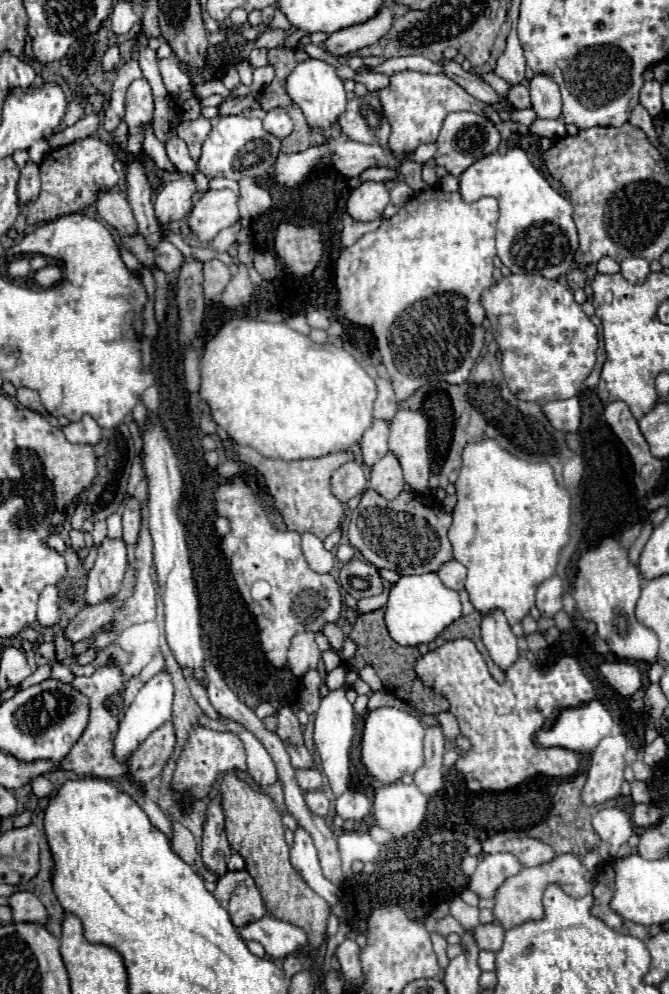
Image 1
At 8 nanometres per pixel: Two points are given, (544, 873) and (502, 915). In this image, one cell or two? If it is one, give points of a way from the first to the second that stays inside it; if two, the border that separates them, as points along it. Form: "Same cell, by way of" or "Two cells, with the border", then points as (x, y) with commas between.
Same cell, by way of (527, 901)

